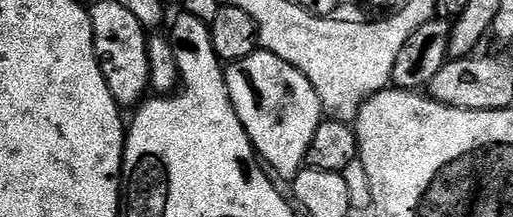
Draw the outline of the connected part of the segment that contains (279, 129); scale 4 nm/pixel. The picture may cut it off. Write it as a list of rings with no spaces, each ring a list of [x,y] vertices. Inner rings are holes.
[[[258,52],[232,63],[225,70],[225,83],[260,161],[278,179],[293,179],[306,165],[307,148],[311,148],[315,128],[323,121],[321,101],[307,76],[279,56]]]

